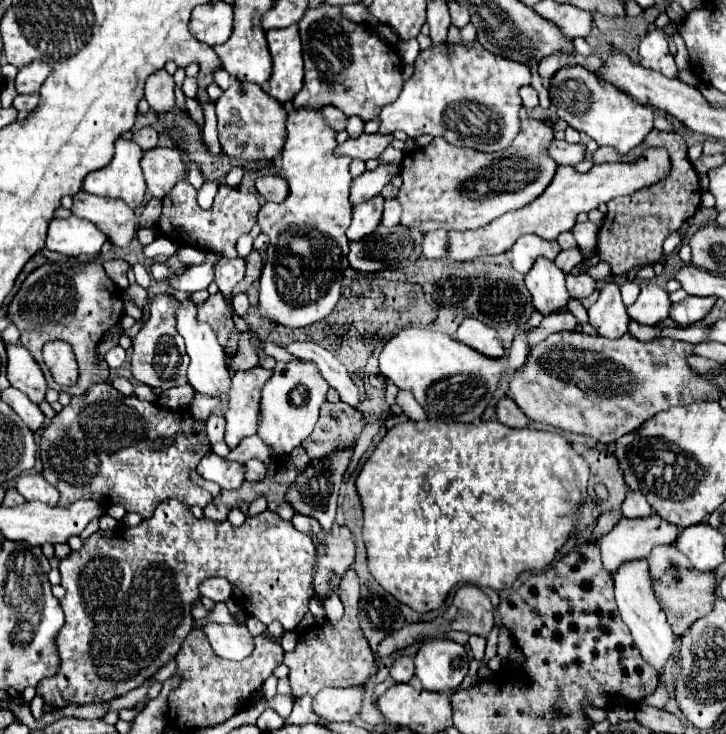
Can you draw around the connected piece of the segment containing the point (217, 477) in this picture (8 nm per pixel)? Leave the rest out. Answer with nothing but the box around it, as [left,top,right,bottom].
[196,453,244,491]

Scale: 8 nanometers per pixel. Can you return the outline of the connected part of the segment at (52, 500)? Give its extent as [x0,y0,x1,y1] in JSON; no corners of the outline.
[16,473,58,505]

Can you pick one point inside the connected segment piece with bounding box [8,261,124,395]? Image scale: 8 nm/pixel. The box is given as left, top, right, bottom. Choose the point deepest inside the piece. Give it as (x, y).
(76, 304)

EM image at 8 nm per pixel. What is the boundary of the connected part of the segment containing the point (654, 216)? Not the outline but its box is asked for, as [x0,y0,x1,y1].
[592,129,700,277]

